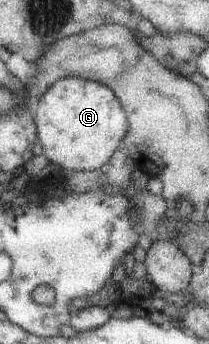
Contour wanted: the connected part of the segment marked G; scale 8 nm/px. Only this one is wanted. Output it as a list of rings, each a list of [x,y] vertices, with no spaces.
[[[63,77],[40,97],[36,103],[35,124],[37,136],[43,147],[43,154],[50,164],[66,170],[100,170],[110,162],[112,154],[119,147],[124,147],[126,136],[130,134],[129,117],[126,116],[125,105],[117,93],[105,84],[81,77]]]

